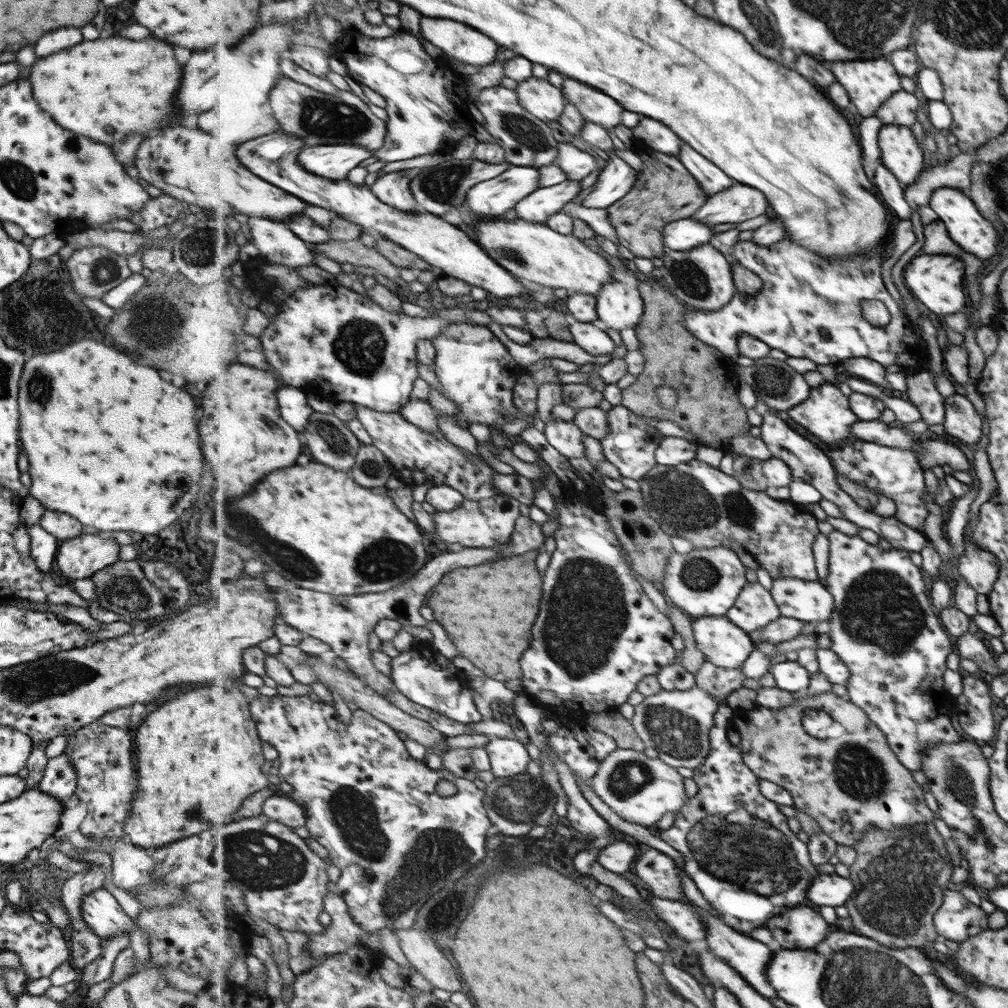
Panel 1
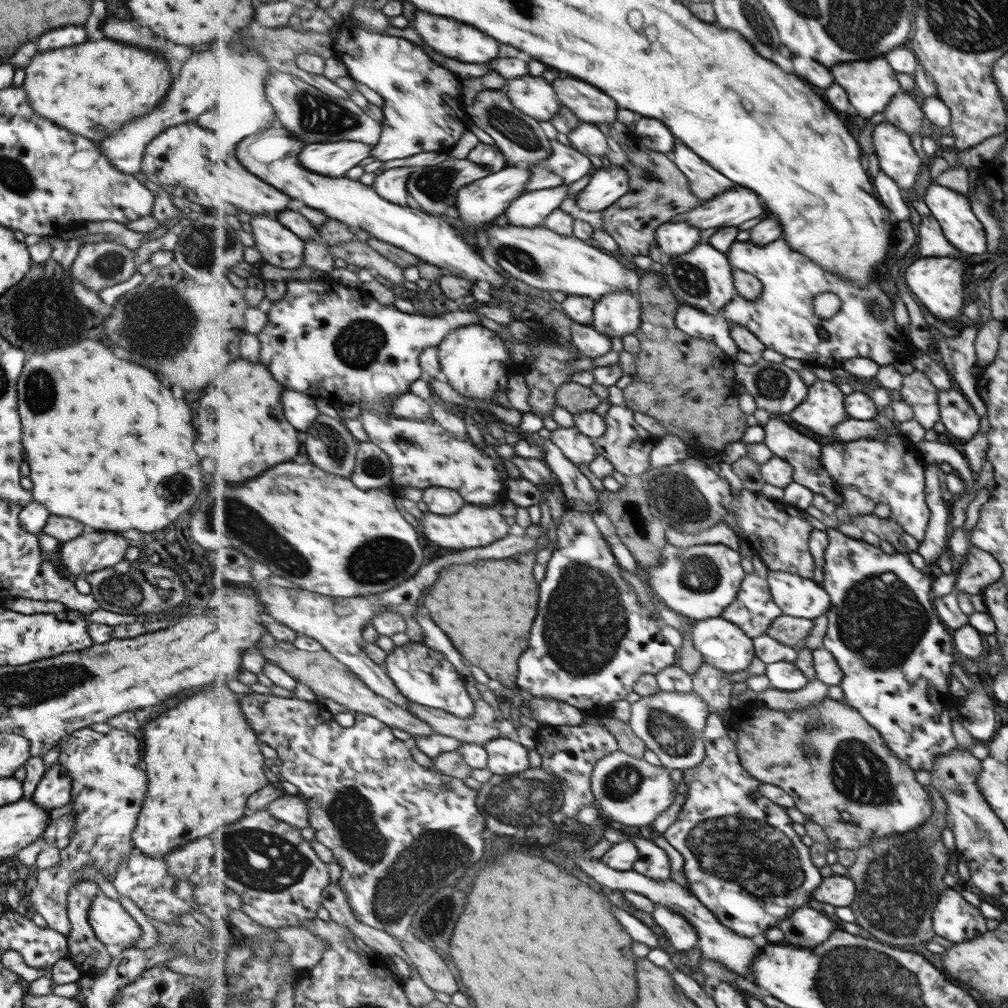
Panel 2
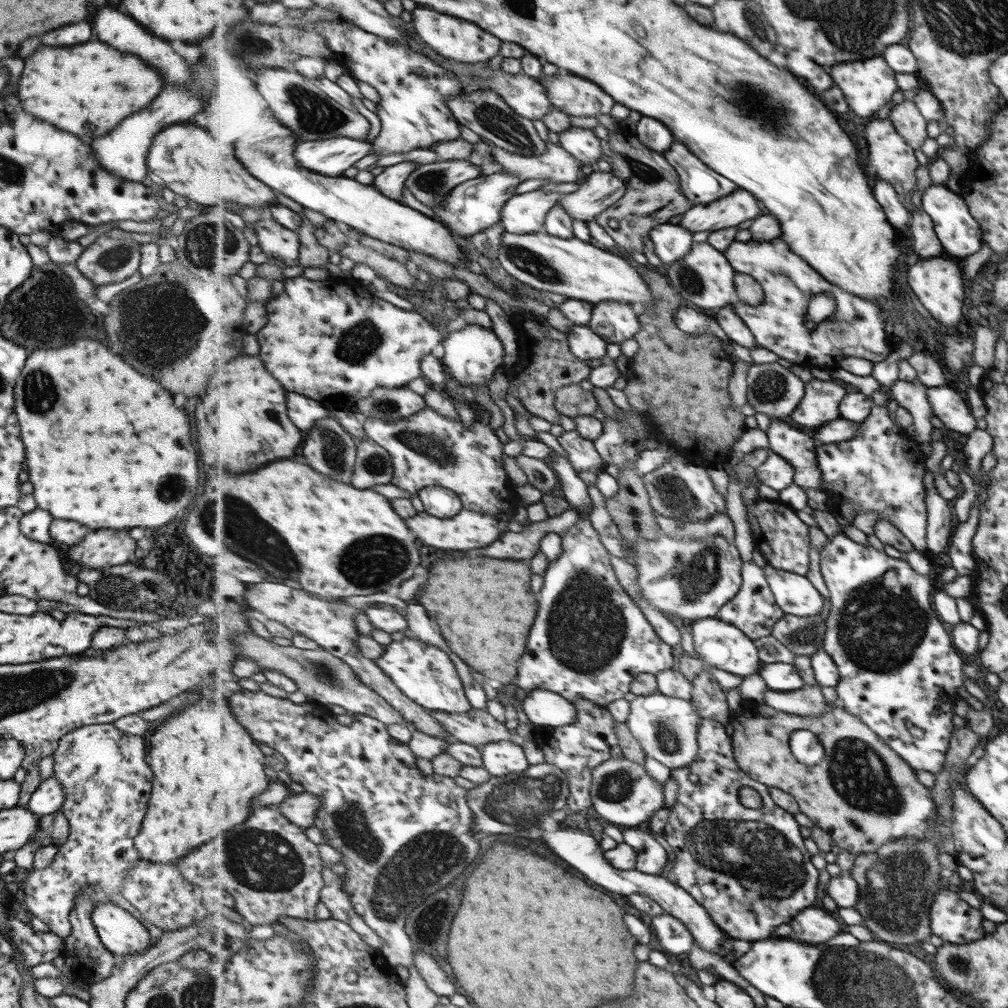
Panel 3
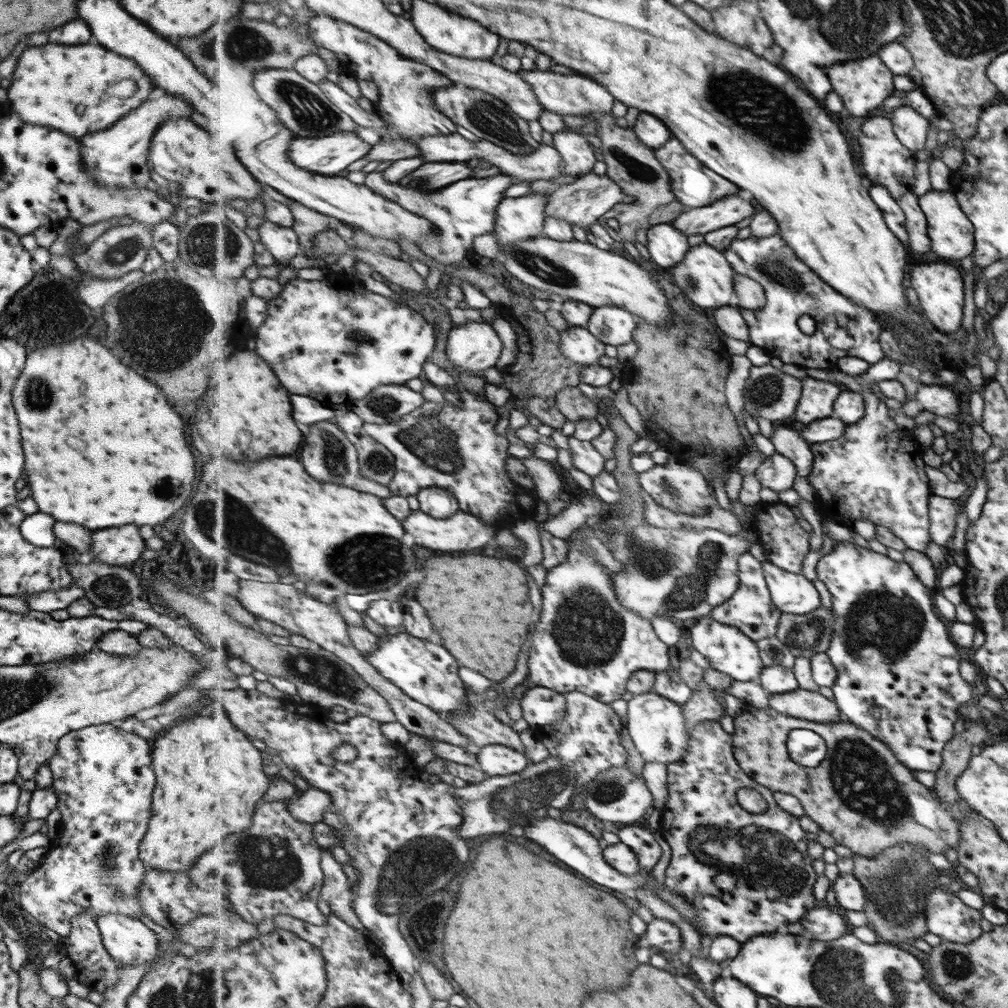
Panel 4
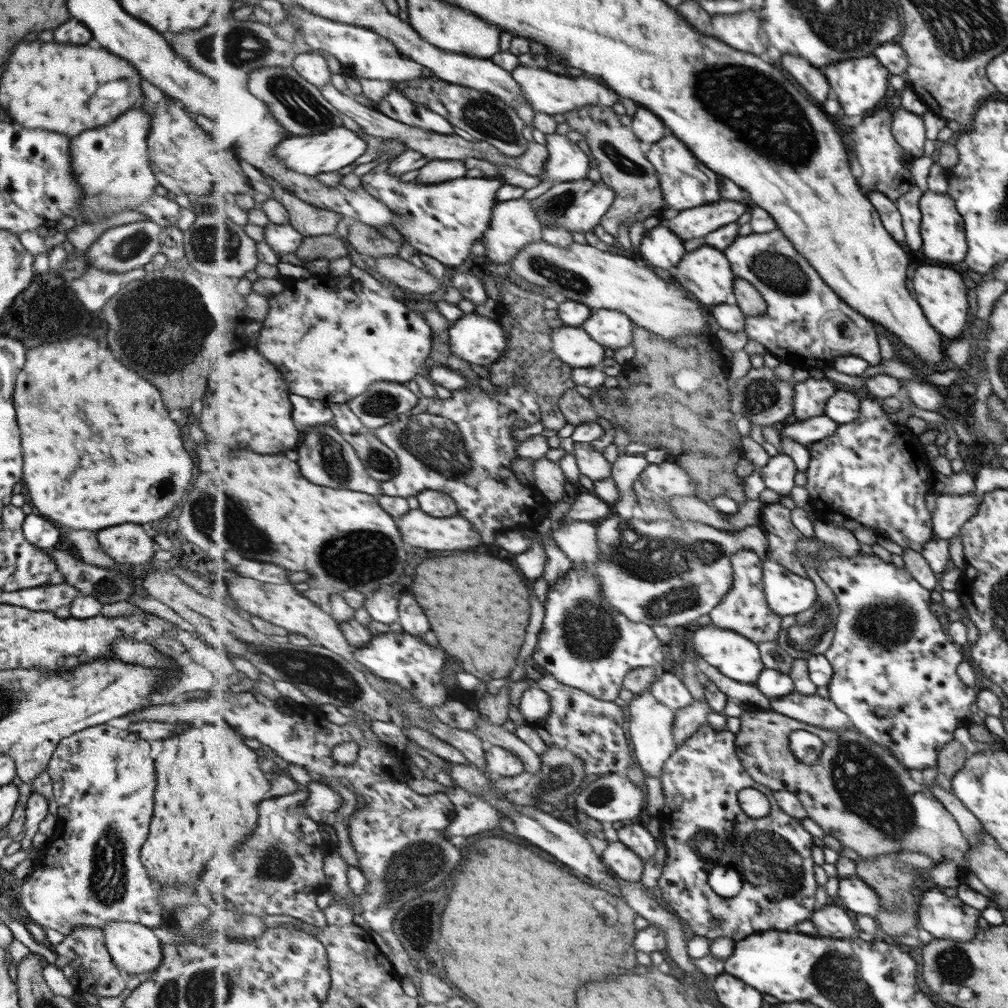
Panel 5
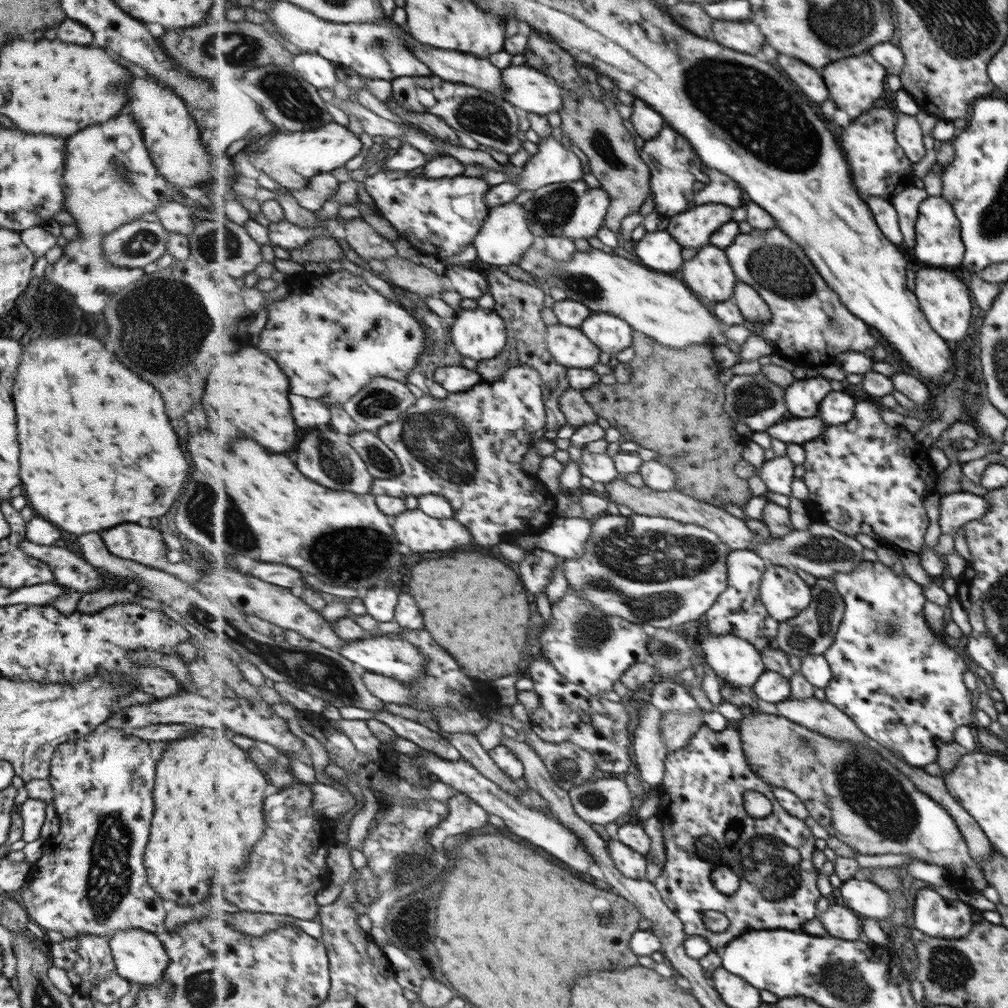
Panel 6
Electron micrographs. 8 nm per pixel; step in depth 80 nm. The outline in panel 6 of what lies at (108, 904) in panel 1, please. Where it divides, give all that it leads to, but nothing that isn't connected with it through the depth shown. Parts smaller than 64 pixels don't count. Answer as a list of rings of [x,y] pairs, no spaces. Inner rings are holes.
[[[124,928],[114,932],[107,941],[119,977],[127,982],[153,988],[163,980],[163,971],[169,964],[169,958],[155,934],[138,928]]]

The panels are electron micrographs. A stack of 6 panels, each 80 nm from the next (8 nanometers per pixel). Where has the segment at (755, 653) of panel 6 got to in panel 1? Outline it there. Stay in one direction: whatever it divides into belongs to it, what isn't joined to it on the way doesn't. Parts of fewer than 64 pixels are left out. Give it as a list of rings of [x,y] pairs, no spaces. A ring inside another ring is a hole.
[[[726,616],[703,617],[694,622],[694,637],[706,660],[721,668],[741,668],[757,644],[750,633]]]

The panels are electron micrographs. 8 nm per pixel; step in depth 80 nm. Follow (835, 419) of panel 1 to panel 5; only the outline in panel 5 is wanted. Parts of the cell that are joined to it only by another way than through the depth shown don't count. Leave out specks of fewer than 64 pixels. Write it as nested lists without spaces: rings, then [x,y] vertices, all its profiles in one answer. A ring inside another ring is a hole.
[[[809,377],[796,387],[794,416],[797,420],[807,420],[826,414],[827,403],[839,389],[829,379]]]

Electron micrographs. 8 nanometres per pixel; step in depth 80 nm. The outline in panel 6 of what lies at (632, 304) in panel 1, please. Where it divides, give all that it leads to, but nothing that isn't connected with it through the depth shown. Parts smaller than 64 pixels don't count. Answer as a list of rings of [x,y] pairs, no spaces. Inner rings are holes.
[[[598,312],[585,319],[581,329],[608,354],[617,354],[634,342],[634,328],[615,313]]]

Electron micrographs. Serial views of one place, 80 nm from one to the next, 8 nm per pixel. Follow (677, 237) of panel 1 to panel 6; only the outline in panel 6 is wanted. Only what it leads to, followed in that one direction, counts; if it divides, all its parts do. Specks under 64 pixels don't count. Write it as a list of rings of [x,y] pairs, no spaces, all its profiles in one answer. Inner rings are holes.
[[[653,231],[634,244],[633,254],[650,269],[673,272],[683,266],[683,247],[669,231]]]

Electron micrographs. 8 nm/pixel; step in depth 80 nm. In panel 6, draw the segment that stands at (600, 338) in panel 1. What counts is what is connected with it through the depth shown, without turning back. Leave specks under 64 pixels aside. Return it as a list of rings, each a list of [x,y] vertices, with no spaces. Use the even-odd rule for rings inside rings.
[[[548,326],[546,341],[557,362],[567,368],[591,369],[599,364],[602,350],[580,328]]]

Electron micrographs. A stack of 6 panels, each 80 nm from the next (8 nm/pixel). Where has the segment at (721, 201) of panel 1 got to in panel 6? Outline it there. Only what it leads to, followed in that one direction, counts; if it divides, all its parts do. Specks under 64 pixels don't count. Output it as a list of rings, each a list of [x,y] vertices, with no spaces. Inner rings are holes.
[[[709,203],[672,216],[665,230],[684,247],[705,246],[709,244],[711,234],[733,220],[733,214],[735,208],[731,206]]]

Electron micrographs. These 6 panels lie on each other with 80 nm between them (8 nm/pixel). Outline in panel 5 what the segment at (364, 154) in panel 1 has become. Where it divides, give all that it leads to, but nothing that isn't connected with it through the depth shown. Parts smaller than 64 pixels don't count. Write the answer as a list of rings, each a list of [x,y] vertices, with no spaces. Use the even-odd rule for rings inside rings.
[[[333,128],[324,134],[312,136],[289,136],[282,144],[278,146],[276,155],[293,170],[298,173],[318,176],[324,172],[339,171],[346,166],[355,164],[358,158],[361,158],[367,152],[367,142],[359,138],[355,132],[349,128]]]

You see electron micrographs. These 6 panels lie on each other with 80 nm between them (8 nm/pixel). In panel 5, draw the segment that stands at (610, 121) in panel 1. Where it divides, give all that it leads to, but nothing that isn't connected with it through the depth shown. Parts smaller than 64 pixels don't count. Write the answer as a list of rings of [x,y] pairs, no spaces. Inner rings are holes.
[[[525,66],[517,67],[512,75],[520,84],[524,97],[534,106],[536,112],[565,115],[566,112],[571,112],[576,108],[583,108],[590,104],[613,106],[620,99],[619,94],[607,84],[598,78],[591,79],[586,75],[571,77],[549,72],[547,69]]]

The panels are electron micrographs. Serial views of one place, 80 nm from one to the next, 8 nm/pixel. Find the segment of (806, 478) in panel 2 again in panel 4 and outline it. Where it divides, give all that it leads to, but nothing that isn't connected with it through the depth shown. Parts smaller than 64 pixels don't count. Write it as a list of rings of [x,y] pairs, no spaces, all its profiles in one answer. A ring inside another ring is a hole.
[[[777,427],[772,432],[770,440],[775,446],[775,452],[781,453],[795,463],[799,477],[811,477],[815,455],[809,440],[793,427]]]

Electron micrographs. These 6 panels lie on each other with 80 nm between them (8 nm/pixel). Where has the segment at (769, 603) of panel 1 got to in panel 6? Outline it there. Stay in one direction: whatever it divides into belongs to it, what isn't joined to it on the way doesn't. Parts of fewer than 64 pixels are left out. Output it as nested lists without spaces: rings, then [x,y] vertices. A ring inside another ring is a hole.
[[[743,549],[732,551],[727,557],[727,564],[730,587],[707,613],[707,627],[709,632],[718,635],[734,634],[743,637],[762,652],[764,648],[774,645],[781,630],[781,624],[771,616],[762,601],[762,576],[771,562],[752,550]]]

